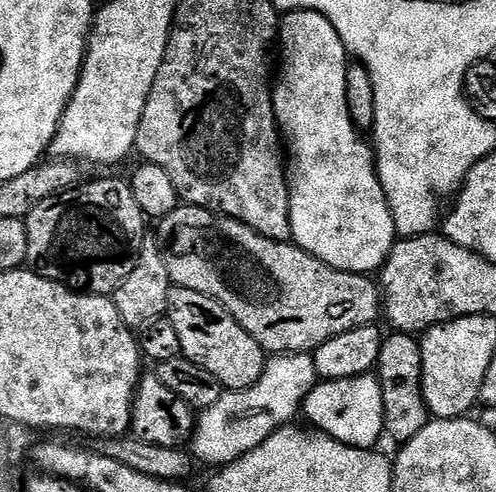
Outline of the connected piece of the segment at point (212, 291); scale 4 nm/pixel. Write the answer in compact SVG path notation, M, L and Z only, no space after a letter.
M179 204L167 218L161 219L157 223L157 226L158 235L156 235L156 241L161 249L164 264L168 268L168 276L170 277L171 283L180 288L192 288L192 292L200 292L204 296L216 300L240 324L240 328L244 328L244 332L248 332L248 336L252 336L252 340L256 340L256 344L262 346L267 355L305 354L307 352L313 352L317 350L320 344L324 344L332 336L340 336L357 326L375 325L379 321L377 318L380 318L380 315L383 313L382 293L379 283L373 277L332 268L328 264L324 264L320 259L313 258L305 250L301 250L300 247L294 245L293 241L274 242L271 238L260 236L255 230L243 224L243 222L237 222L235 218L227 218L223 215L216 214L204 206Z

